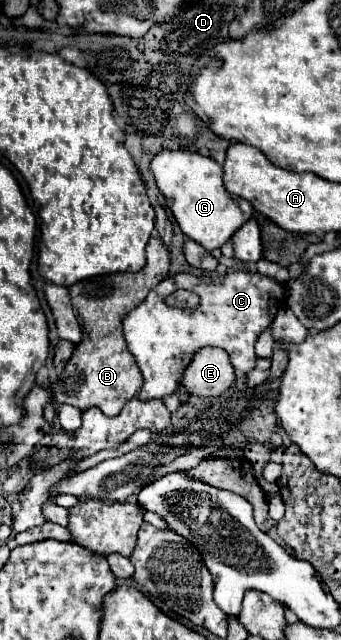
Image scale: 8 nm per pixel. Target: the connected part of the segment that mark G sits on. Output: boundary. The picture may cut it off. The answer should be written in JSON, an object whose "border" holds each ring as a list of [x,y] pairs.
{"border":[[[185,149],[161,151],[151,159],[151,171],[181,231],[189,239],[201,243],[207,251],[219,249],[253,215],[249,201],[227,193],[227,189],[223,187],[223,169],[209,157],[189,153]]]}

